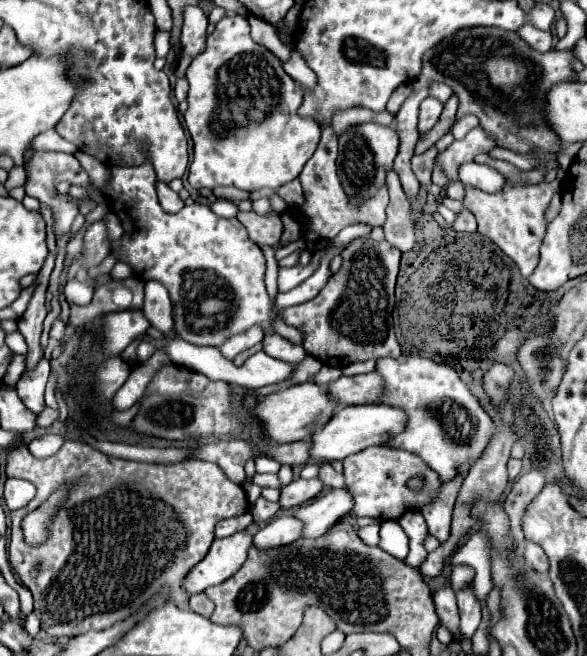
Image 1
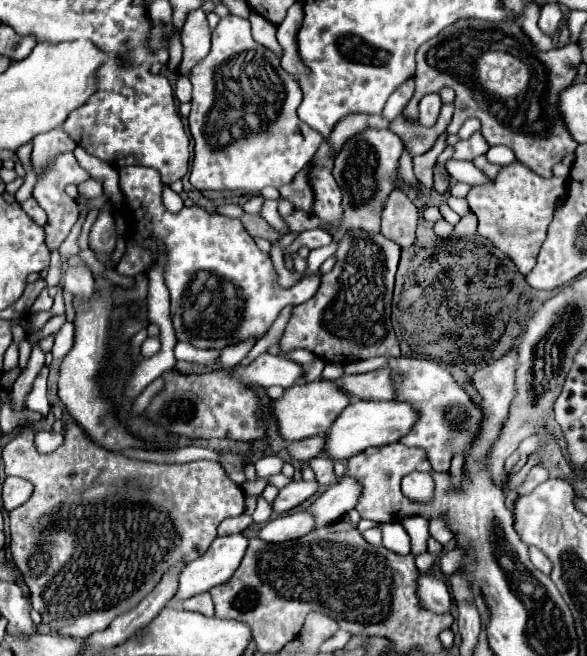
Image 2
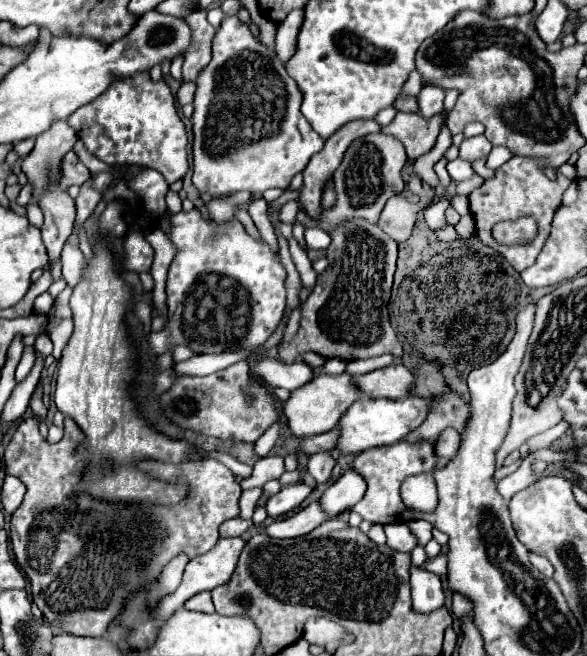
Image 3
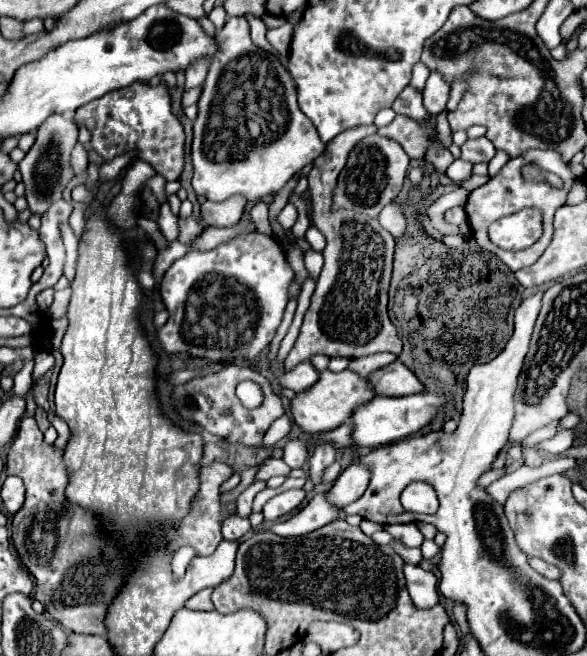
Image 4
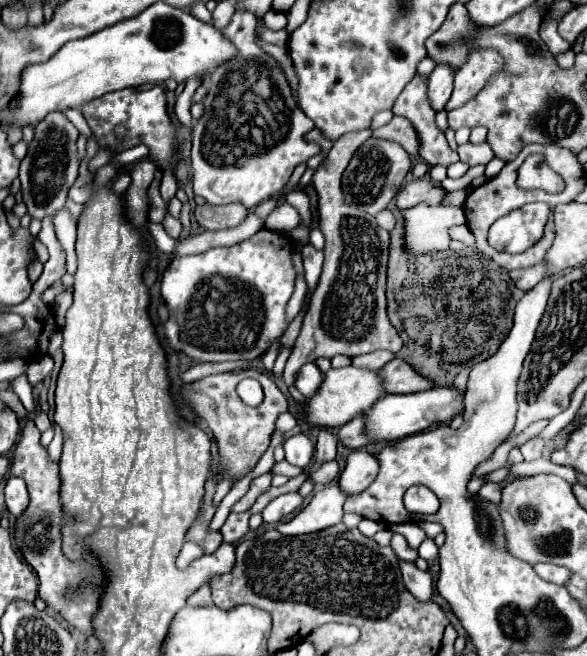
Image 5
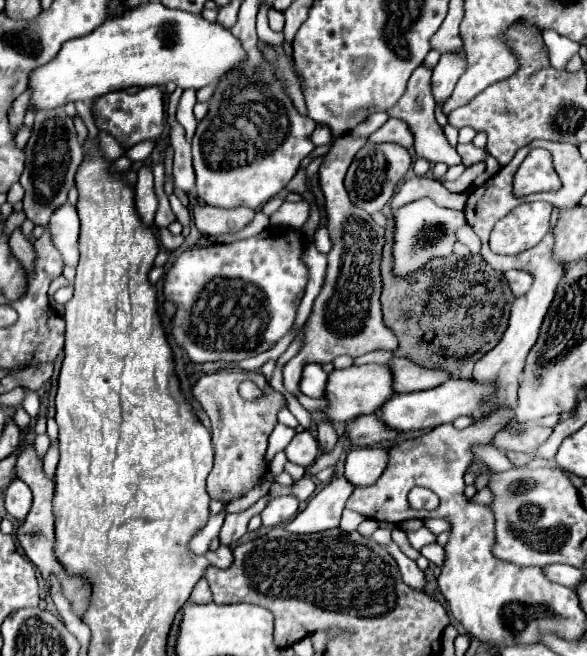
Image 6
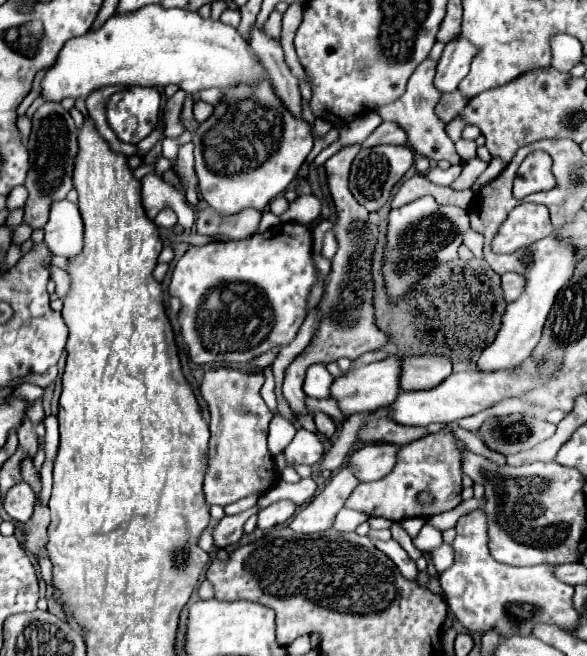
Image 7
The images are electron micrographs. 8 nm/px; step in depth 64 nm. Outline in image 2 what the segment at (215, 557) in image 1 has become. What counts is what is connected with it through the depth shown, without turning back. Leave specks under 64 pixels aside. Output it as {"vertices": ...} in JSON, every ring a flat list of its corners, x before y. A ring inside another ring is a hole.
{"vertices":[[242,534,217,536,202,556,184,566,180,588,170,602,180,604,186,598,208,592,210,588,228,582,228,578,232,578,232,574,240,566,246,548,248,538,244,538]]}

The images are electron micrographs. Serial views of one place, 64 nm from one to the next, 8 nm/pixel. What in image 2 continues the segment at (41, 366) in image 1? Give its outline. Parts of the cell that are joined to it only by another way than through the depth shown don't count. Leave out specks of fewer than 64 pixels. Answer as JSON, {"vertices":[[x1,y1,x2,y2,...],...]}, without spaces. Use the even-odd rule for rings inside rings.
{"vertices":[[44,366,40,376,36,378,34,386,32,386,32,392,26,398,26,408,32,412,40,412,42,416,46,416,50,410,50,404,46,398,46,376,48,376,48,368]]}

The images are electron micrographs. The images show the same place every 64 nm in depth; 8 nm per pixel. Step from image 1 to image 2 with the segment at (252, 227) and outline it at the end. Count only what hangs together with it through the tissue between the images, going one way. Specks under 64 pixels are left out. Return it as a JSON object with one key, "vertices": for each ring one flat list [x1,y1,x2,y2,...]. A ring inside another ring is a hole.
{"vertices":[[244,214,240,220,242,220,244,228,246,228,252,236,262,236,262,238,266,238,266,240,270,240,270,242,274,242,274,240,280,238,280,234,278,234,264,218,260,218,260,216]]}

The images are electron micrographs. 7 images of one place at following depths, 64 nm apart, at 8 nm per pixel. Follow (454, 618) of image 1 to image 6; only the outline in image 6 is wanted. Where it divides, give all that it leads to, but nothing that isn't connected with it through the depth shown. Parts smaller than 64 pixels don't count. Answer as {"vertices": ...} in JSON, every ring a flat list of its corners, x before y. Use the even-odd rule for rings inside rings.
{"vertices":[[386,544,384,546,390,554,392,554,392,558,396,560,396,564,398,564,398,568,400,568,400,574,402,574,402,580,408,584,408,586,412,586,412,588,416,588,416,590,424,590,424,572,416,566,416,562,414,560,410,560,408,556,404,556,404,552,396,546,396,544]]}

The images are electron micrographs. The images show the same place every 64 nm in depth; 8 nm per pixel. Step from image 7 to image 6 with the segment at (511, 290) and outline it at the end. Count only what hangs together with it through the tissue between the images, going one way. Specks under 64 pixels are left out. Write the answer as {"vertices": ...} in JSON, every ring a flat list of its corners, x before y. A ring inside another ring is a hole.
{"vertices":[[510,270,504,274,506,280,508,280,508,286,512,290,512,294,516,298,524,296,524,292,528,292,530,284,532,284,532,276,528,272,520,272,520,270]]}

